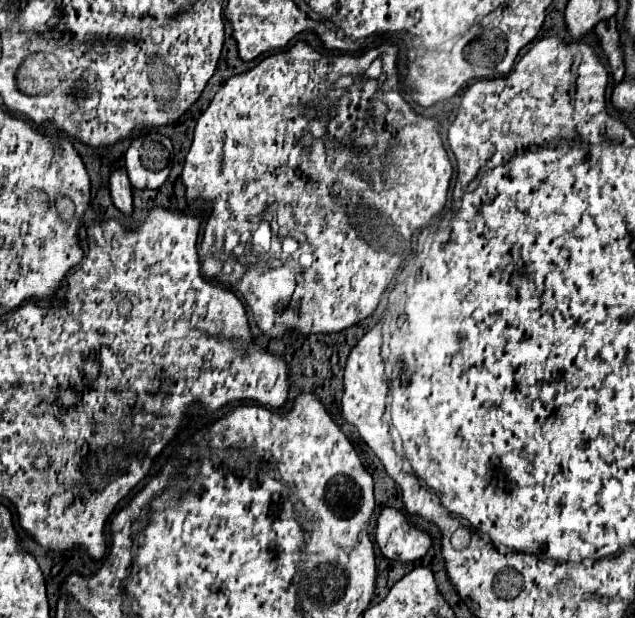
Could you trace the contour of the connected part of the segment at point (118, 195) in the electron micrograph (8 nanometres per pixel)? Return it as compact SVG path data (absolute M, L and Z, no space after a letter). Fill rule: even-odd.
M114 170L110 176L110 192L114 206L124 214L132 216L134 202L132 202L132 186L128 182L128 176L124 170Z

